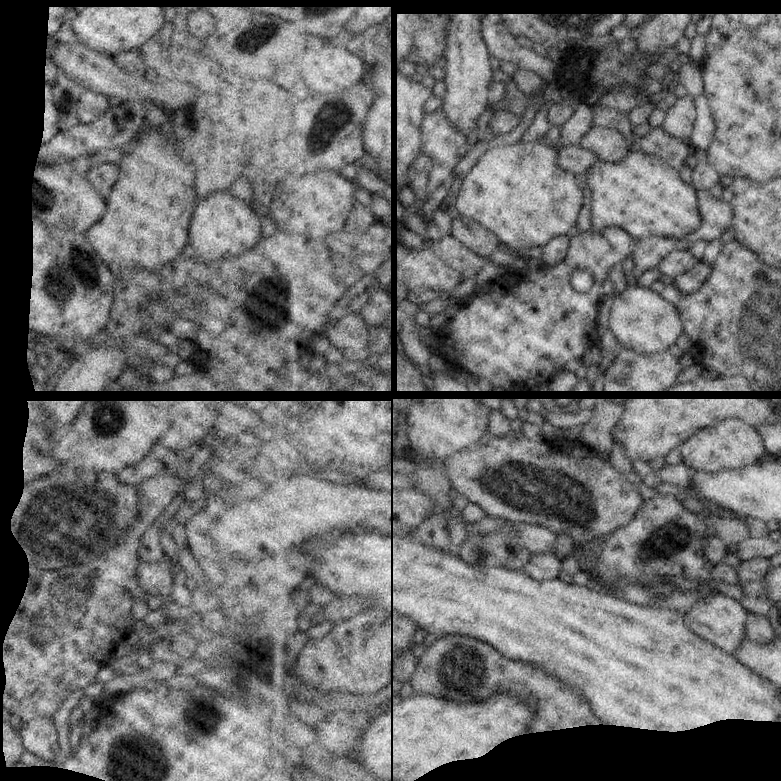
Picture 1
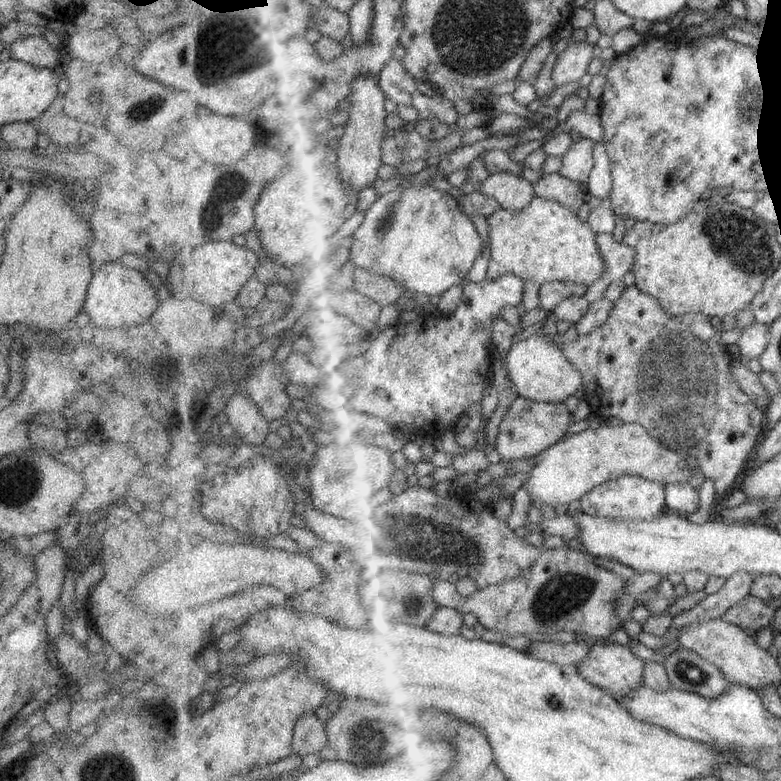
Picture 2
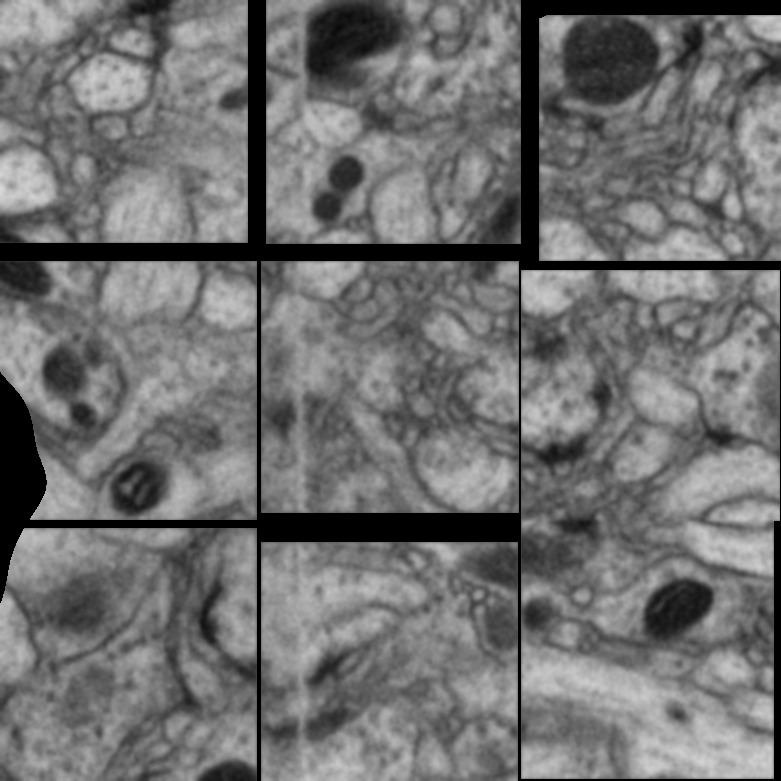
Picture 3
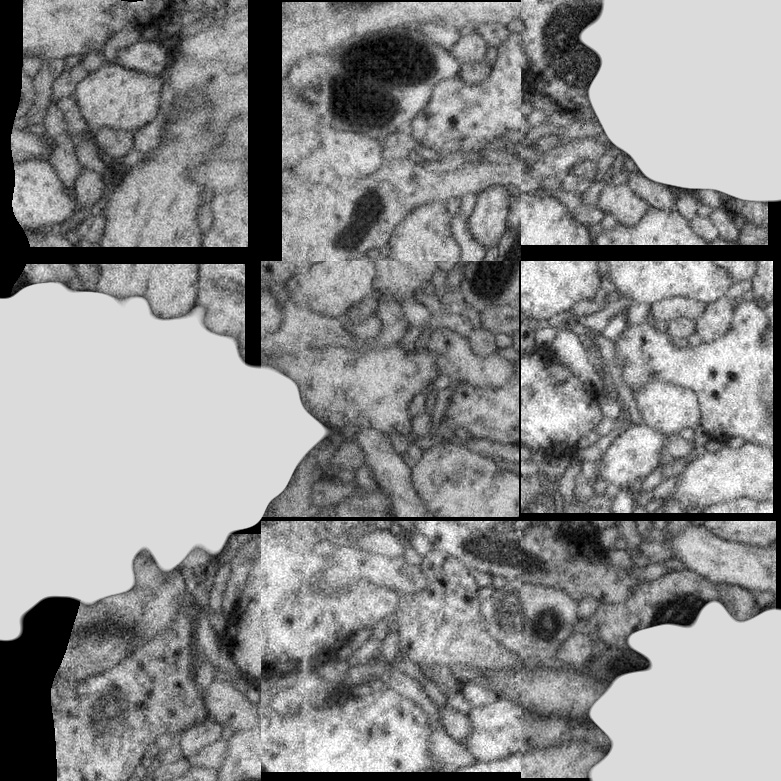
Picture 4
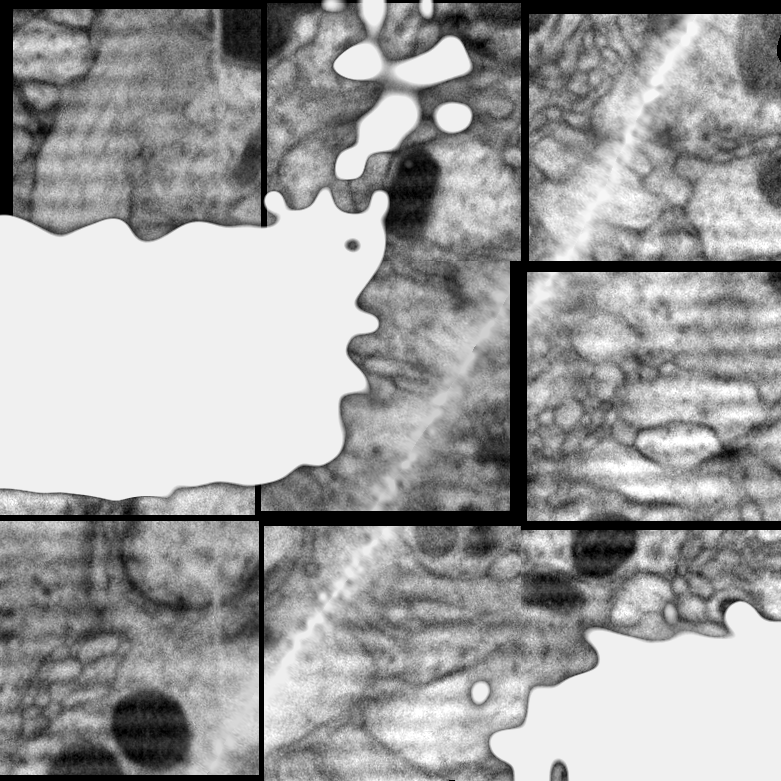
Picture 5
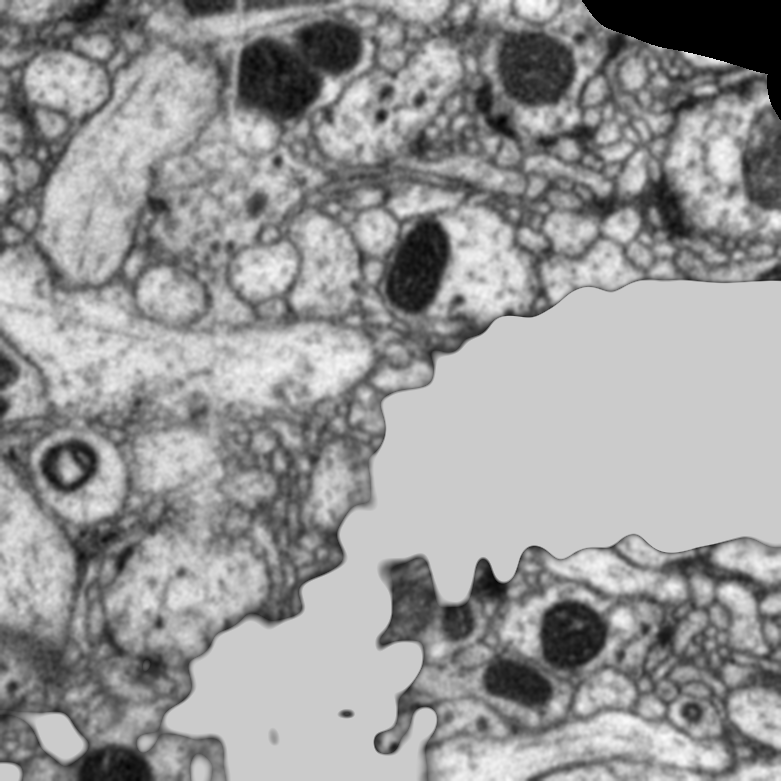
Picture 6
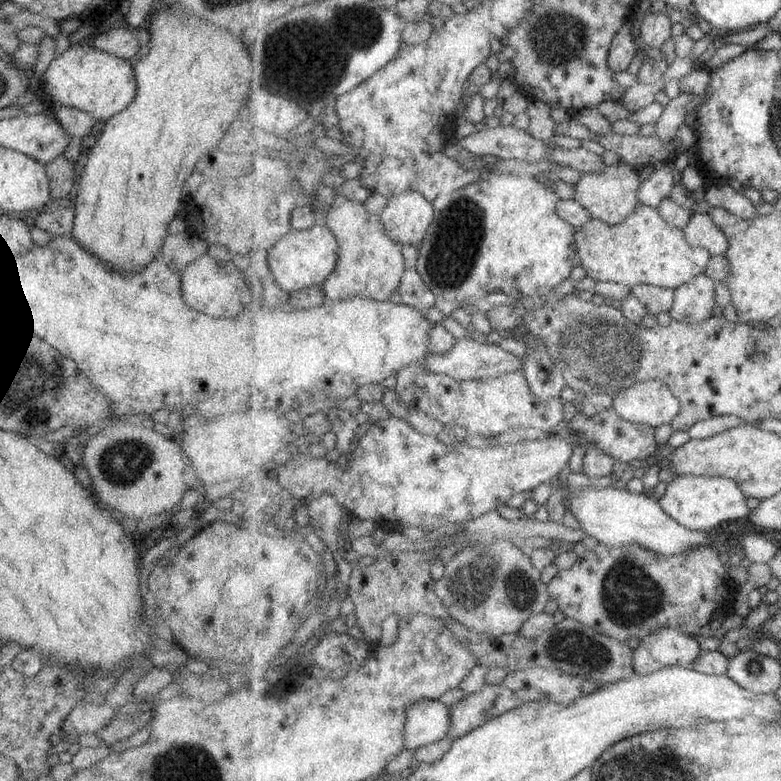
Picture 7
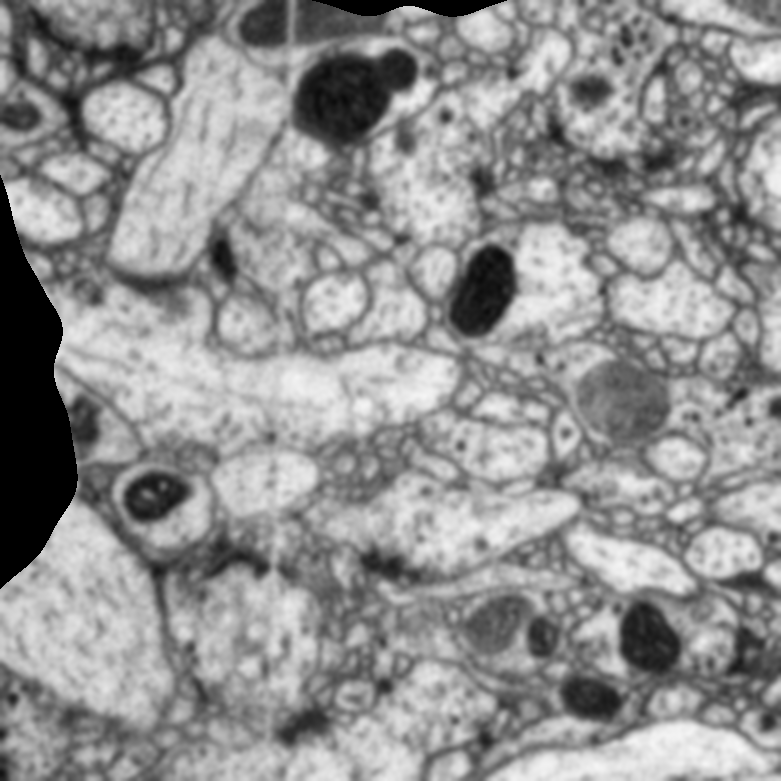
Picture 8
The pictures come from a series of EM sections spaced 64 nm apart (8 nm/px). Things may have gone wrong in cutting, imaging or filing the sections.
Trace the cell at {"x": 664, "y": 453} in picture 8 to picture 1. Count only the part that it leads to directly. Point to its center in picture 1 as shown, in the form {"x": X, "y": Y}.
{"x": 642, "y": 321}

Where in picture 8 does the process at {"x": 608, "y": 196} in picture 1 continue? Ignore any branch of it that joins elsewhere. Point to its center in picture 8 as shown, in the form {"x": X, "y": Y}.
{"x": 681, "y": 307}

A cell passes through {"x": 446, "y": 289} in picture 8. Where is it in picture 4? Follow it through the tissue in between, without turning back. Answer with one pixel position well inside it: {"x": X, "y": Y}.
{"x": 490, "y": 222}

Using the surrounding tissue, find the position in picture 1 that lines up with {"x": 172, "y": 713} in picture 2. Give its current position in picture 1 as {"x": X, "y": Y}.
{"x": 268, "y": 647}

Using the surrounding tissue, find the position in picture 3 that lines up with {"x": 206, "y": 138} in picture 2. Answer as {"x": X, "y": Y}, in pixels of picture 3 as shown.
{"x": 319, "y": 125}

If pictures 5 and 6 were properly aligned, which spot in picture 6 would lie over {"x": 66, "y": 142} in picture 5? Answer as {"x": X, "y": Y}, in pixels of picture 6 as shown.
{"x": 73, "y": 174}

